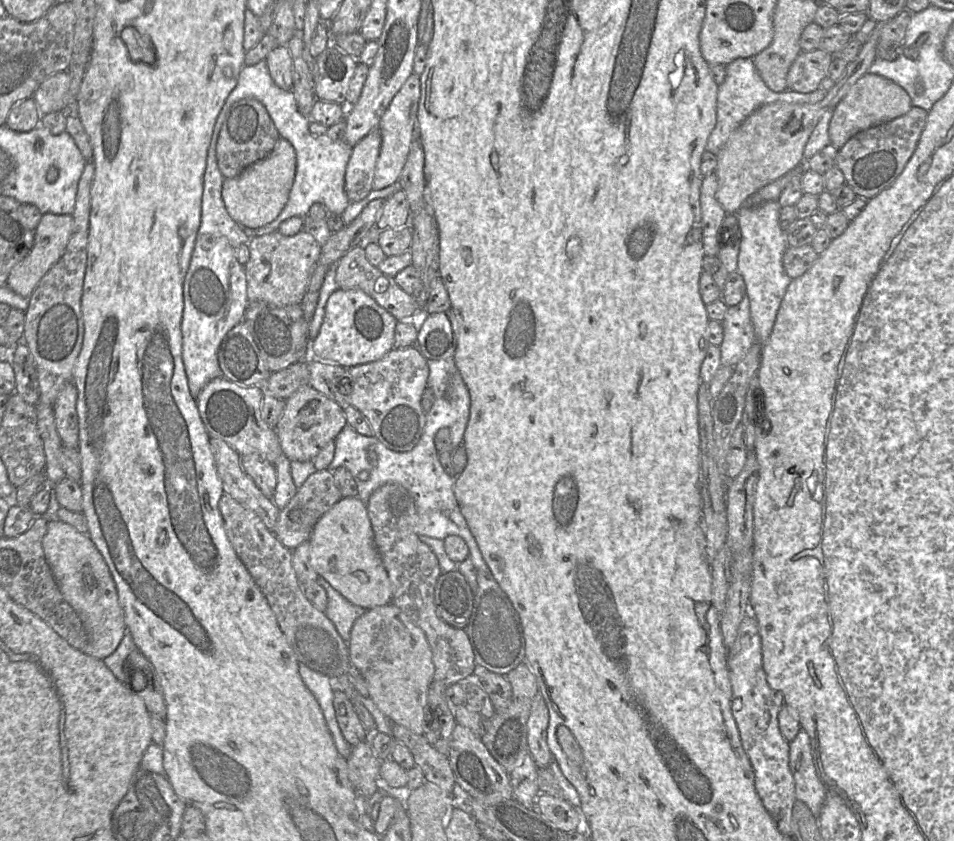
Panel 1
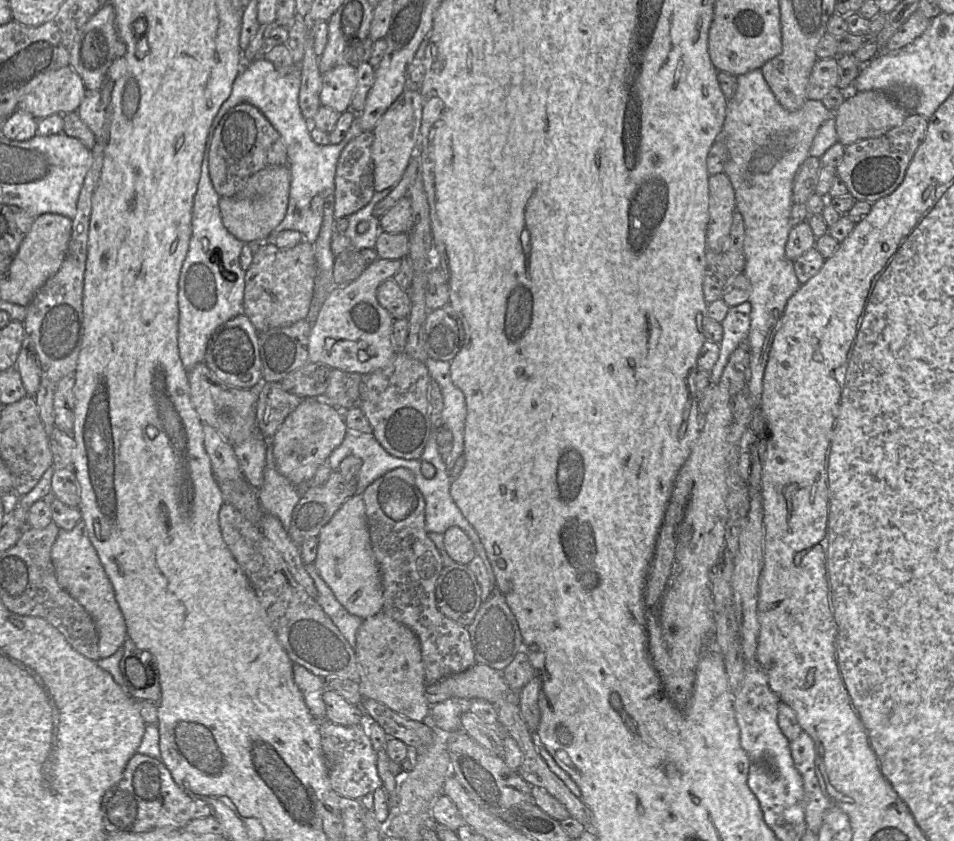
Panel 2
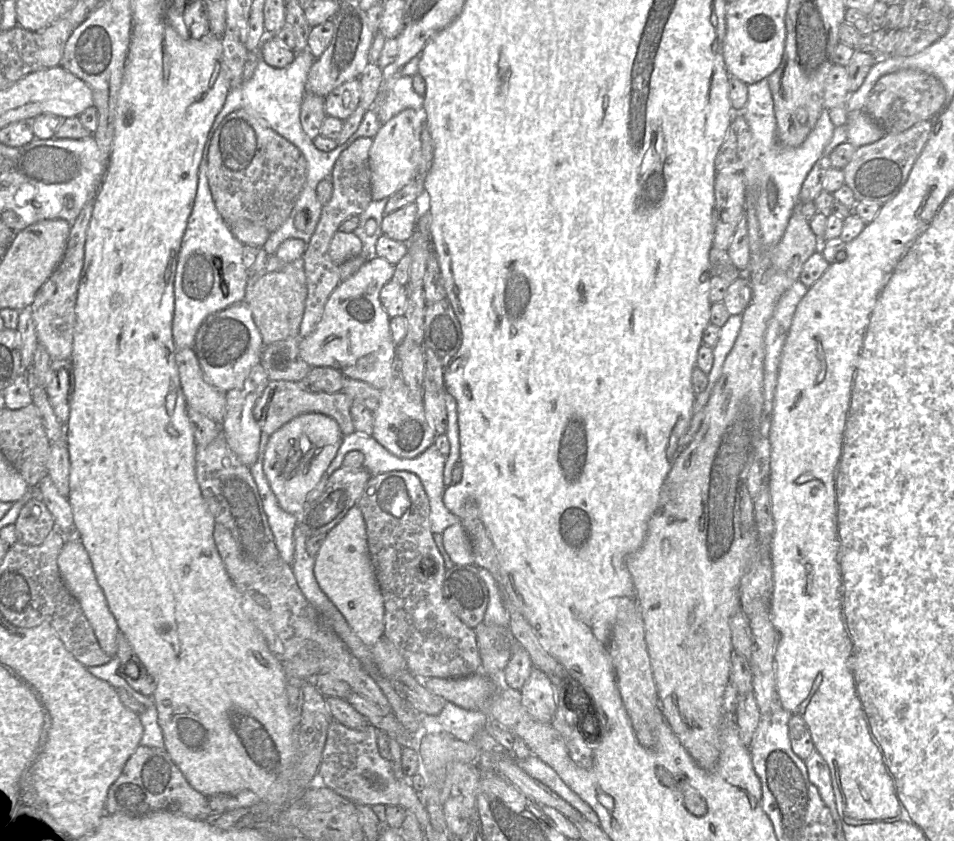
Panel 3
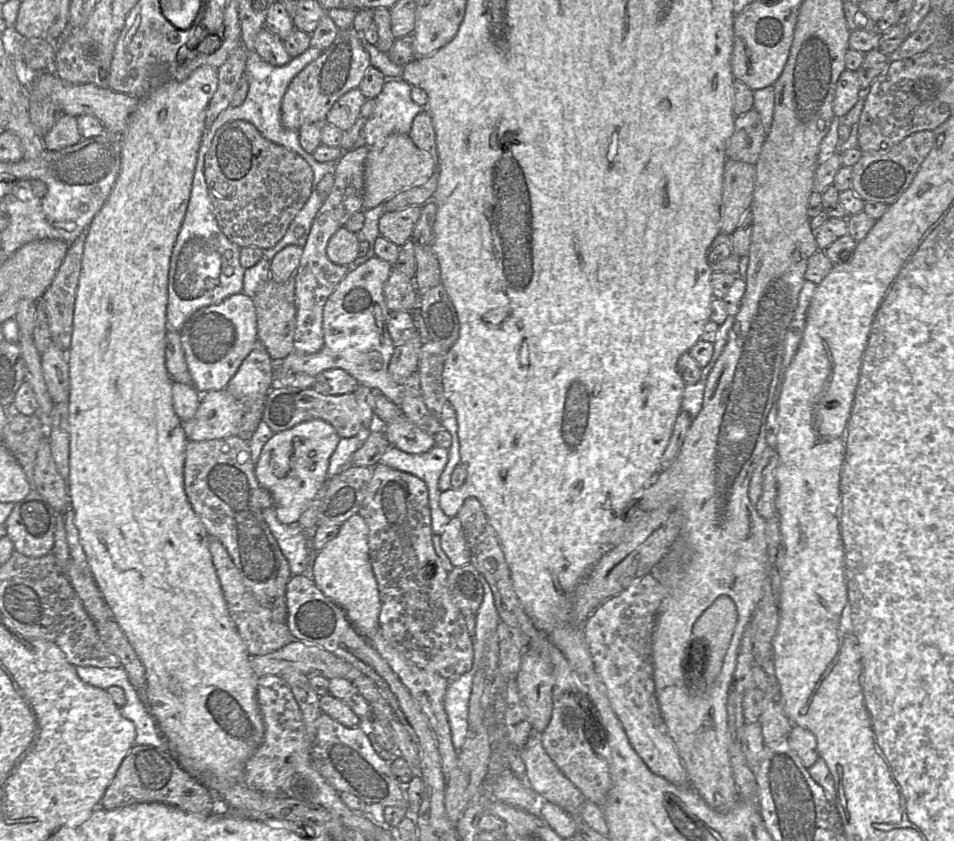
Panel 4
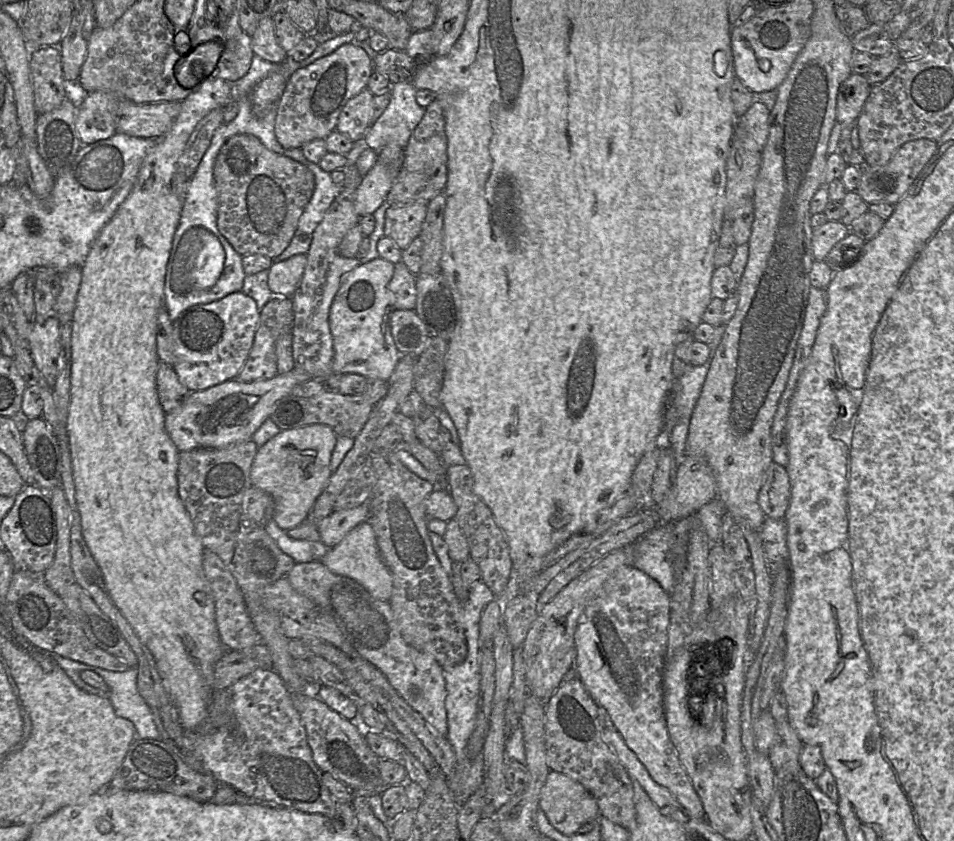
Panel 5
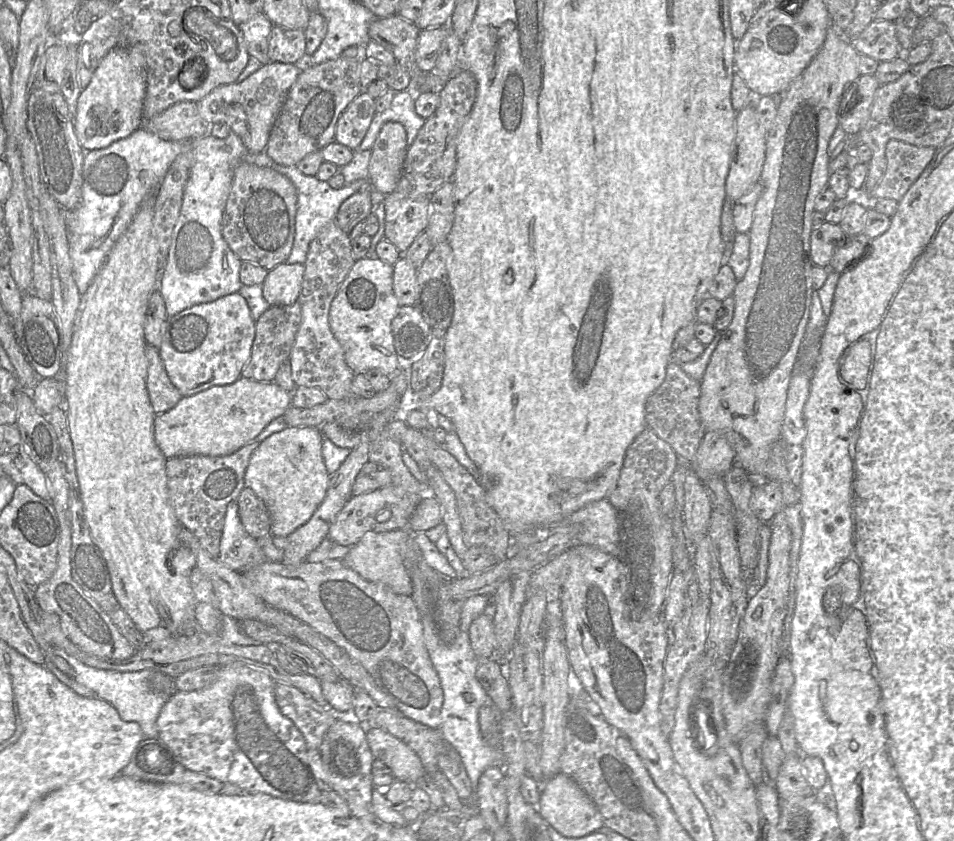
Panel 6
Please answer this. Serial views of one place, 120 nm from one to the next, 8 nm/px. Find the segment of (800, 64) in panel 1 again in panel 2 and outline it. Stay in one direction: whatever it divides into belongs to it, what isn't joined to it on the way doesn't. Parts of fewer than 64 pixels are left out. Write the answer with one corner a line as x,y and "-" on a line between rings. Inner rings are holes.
817,59
812,68
806,88
807,99
822,100
831,88
837,86
837,81
837,59

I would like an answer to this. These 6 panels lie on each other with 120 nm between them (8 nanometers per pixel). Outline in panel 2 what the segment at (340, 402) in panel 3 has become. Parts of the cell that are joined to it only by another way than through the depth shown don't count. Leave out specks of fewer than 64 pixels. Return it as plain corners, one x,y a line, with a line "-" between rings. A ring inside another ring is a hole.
262,382
251,389
257,390
256,425
263,437
271,439
285,418
304,398
282,388
280,382

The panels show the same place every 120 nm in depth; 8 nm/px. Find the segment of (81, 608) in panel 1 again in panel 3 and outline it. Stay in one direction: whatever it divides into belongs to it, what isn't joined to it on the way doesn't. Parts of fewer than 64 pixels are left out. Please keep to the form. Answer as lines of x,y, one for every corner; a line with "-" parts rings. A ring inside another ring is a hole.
77,537
65,541
57,562
65,586
80,603
86,618
94,629
100,647
106,654
111,657
115,656
120,630
114,615
109,609
105,594
98,584
89,554

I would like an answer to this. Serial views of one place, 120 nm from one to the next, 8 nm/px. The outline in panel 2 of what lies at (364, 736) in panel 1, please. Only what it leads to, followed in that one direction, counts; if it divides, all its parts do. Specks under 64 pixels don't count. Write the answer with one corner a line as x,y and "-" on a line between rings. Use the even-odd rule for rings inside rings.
325,690
323,700
326,705
327,720
346,728
364,726
368,723
366,714
358,706
349,704
340,694

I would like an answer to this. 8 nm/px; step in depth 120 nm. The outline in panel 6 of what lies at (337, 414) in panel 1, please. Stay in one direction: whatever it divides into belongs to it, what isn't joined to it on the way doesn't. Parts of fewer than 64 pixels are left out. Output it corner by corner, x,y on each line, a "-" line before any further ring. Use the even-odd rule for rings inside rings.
286,427
273,433
251,455
245,471
245,487
250,488
265,503
271,517
271,535
288,537
304,525
323,501
329,483
329,474
322,455
323,433
318,427

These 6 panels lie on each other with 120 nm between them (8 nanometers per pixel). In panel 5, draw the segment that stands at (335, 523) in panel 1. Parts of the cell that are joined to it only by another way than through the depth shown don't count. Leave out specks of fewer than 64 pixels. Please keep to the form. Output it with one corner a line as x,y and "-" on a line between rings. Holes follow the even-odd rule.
362,522
350,530
339,544
329,548
321,562
332,573
346,576
361,584
374,599
390,600
393,579
382,561
374,529
368,522

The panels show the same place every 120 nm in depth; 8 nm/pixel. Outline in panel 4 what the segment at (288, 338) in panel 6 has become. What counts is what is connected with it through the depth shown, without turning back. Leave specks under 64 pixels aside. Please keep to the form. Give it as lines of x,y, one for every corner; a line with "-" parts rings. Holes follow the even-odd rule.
257,340
251,353
244,359
236,374
229,381
225,388
226,391
238,399
265,400
267,393
273,387
274,363
265,346

